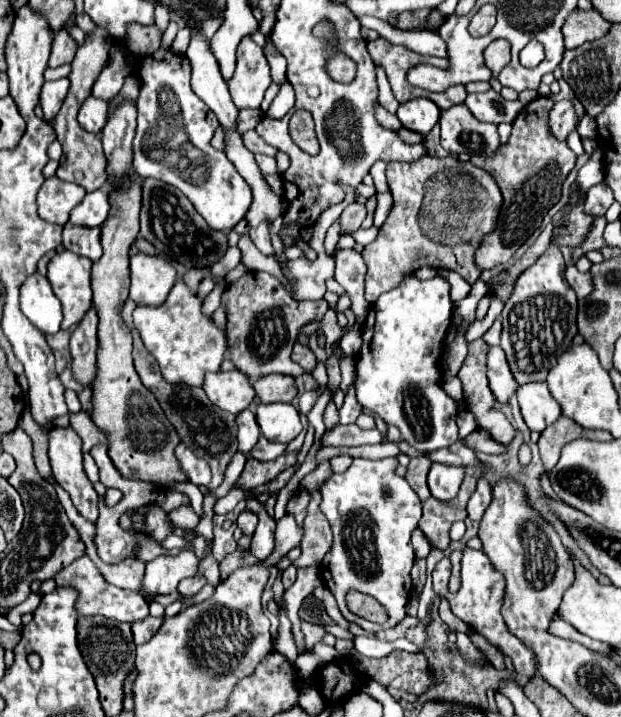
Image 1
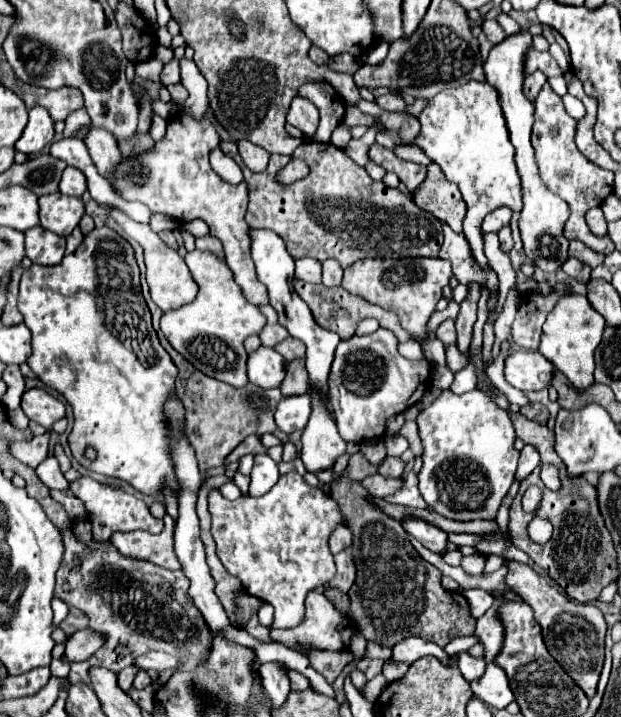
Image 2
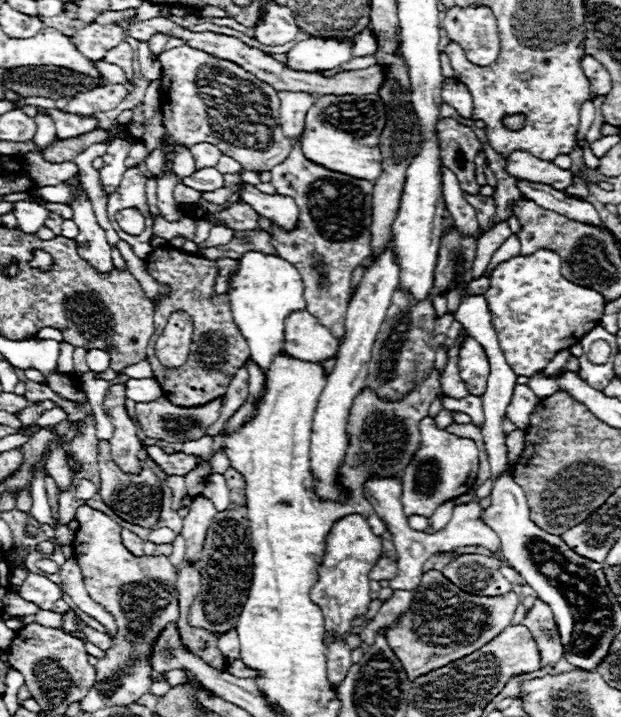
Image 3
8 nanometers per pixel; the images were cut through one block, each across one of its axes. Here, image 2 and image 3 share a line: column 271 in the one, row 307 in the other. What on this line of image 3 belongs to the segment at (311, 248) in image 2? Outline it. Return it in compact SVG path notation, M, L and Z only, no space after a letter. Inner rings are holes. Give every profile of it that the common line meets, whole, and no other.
M160 246L160 248L154 248L150 256L146 258L146 268L150 276L154 276L158 282L170 284L172 288L170 296L162 300L160 306L156 306L156 316L154 316L156 330L146 350L152 370L154 370L154 378L162 386L162 392L166 392L168 400L174 406L184 406L184 408L204 406L212 402L214 398L220 398L226 392L232 376L246 362L250 354L248 344L242 338L232 318L228 296L214 292L214 278L218 270L216 262ZM174 310L184 310L190 314L194 322L194 340L192 340L192 352L188 356L188 362L182 364L180 368L166 368L158 362L154 354L154 342L160 336L160 330L164 328L164 324L168 322Z

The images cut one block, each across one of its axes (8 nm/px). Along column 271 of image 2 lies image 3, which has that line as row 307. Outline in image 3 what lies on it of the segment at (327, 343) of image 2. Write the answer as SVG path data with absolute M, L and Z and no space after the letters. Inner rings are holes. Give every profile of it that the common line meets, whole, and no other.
M254 250L238 258L238 270L230 276L226 294L230 298L234 322L244 334L252 358L260 364L262 370L268 368L272 356L282 350L284 318L292 310L306 306L302 292L304 292L304 284L300 280L298 270L284 258L274 254L260 254Z

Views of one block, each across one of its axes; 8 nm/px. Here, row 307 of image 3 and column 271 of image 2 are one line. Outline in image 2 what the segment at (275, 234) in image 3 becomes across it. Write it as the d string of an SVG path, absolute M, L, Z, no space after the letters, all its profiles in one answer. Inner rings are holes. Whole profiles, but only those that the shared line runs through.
M266 304L266 306L258 306L258 308L260 308L260 312L266 316L266 320L268 320L268 324L264 326L264 330L262 330L262 334L260 334L262 346L276 346L276 344L282 342L284 338L288 338L286 328L278 324L278 316L276 316L274 308L268 306L268 304Z

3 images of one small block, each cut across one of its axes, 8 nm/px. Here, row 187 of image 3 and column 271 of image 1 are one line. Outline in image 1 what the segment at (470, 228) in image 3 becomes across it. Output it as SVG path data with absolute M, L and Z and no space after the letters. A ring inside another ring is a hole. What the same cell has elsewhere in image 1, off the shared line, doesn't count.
M260 436L258 442L256 442L256 446L250 450L250 456L258 458L258 460L274 460L280 454L284 454L284 450L286 450L284 444L274 444L274 442L266 440L264 436Z

